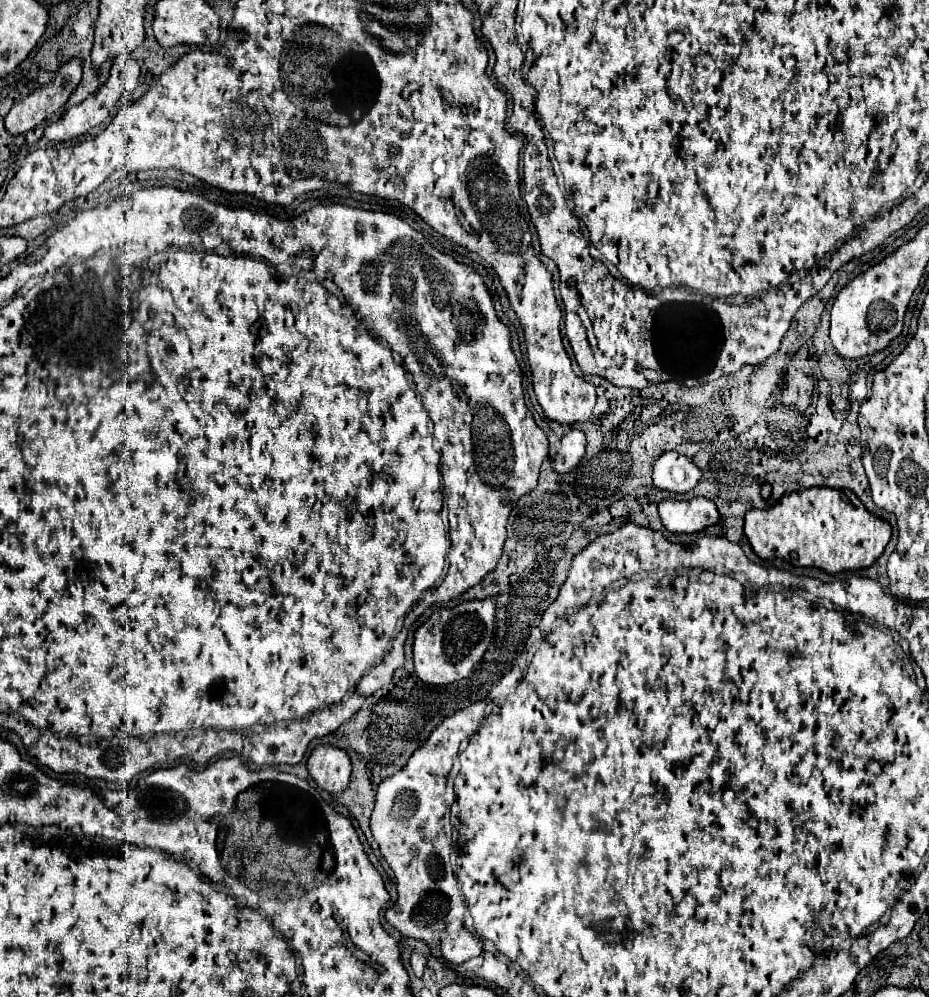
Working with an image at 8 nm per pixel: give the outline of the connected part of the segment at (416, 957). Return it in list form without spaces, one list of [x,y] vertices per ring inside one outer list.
[[[414,950],[410,962],[412,962],[414,974],[416,974],[418,978],[422,978],[422,976],[424,976],[424,970],[426,970],[426,956],[424,956],[420,950]]]

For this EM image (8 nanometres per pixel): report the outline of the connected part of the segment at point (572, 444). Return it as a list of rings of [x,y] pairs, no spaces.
[[[570,430],[560,442],[560,450],[554,458],[554,470],[558,474],[568,474],[574,470],[586,454],[586,434],[582,430]]]

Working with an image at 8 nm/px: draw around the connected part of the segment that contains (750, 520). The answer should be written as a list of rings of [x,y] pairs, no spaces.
[[[808,488],[808,490],[784,494],[778,502],[774,502],[768,508],[754,508],[746,512],[744,520],[746,520],[744,534],[748,536],[748,542],[756,552],[756,556],[764,560],[788,558],[790,552],[796,552],[800,556],[800,566],[816,566],[828,574],[872,566],[882,556],[892,536],[892,526],[886,520],[868,512],[864,504],[858,502],[858,498],[854,498],[852,492],[844,492],[836,488]]]

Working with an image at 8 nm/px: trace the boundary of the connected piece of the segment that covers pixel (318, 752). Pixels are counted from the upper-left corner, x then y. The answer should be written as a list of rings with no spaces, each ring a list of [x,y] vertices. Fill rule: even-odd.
[[[316,746],[308,758],[308,774],[318,788],[340,794],[350,782],[350,756],[336,746]]]

